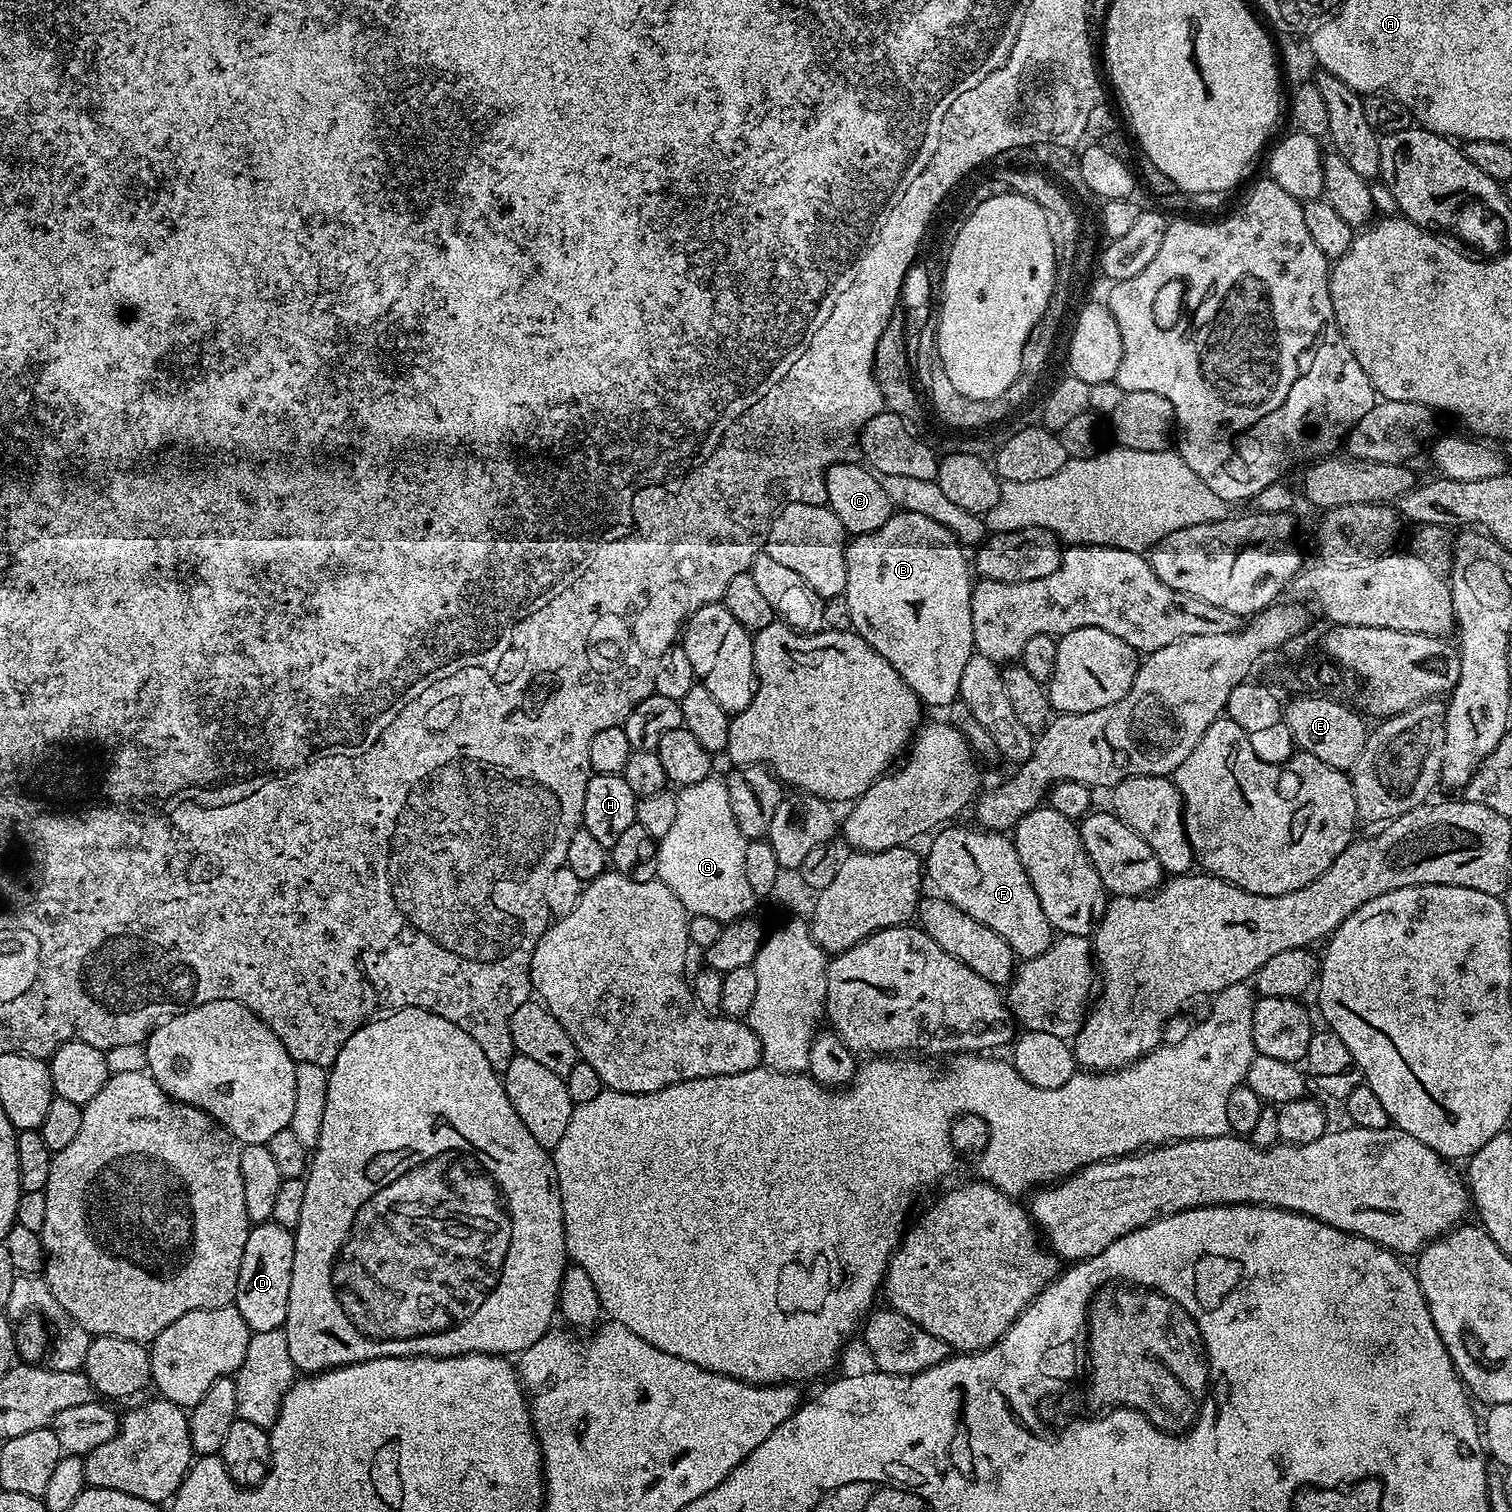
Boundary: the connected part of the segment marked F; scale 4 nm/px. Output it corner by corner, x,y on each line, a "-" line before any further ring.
952,826
941,827
931,837
928,860
926,856
926,876
940,891
937,893
982,926
990,926
1021,961
1044,954
1054,941
1054,929
1042,910
1042,902
1038,902
1038,894
1034,894
1015,843
1003,832
989,832
979,826
948,827

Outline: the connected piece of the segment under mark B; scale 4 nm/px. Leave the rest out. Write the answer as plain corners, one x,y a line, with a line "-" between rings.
901,511
878,526
878,530
855,537
846,548
848,577
843,597
850,610
851,631
894,666
906,686
910,686
925,705
947,706
959,697
962,670
974,655
974,580
970,575
969,557
967,560
963,551
965,549
950,529
925,514

